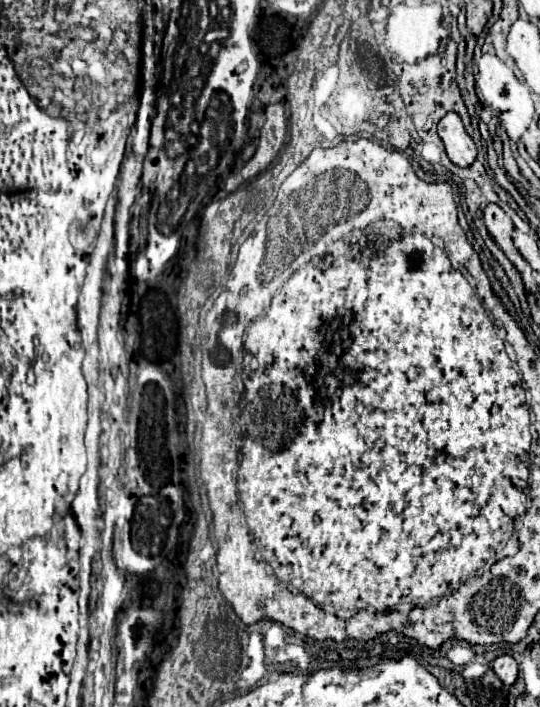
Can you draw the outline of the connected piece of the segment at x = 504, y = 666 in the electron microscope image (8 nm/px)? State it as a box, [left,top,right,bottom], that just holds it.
[491,655,517,685]

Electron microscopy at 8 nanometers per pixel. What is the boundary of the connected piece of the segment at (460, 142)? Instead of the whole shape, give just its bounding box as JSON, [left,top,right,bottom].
[439,113,477,167]

